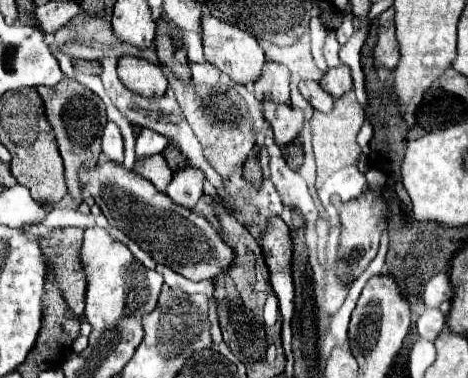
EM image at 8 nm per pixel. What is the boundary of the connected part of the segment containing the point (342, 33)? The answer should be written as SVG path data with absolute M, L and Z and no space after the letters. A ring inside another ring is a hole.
M345 17L345 19L343 19L343 23L341 23L341 25L337 27L337 31L335 31L335 33L337 33L337 41L343 45L343 43L353 35L353 31L355 31L353 21L351 21L349 17Z

